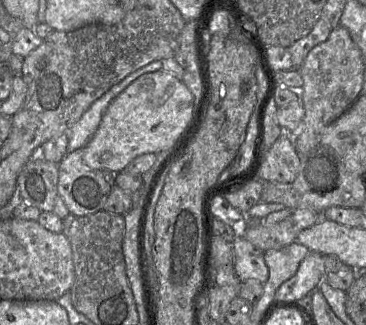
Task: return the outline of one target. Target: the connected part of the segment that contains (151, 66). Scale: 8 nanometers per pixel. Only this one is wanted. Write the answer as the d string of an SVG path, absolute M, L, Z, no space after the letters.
M162 60L153 61L124 78L97 99L81 118L65 133L68 134L67 153L84 148L96 133L110 103L140 76L162 69Z

